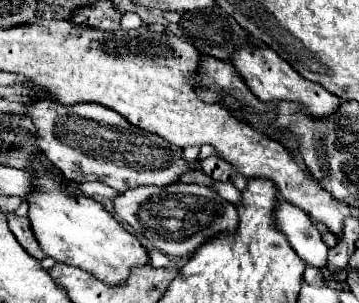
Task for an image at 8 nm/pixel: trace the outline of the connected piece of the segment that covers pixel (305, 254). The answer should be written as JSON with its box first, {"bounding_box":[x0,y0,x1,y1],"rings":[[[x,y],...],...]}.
{"bounding_box":[273,201,329,265],"rings":[[[277,201],[277,207],[273,211],[273,225],[287,237],[289,245],[307,265],[327,265],[329,247],[305,211],[301,211],[293,203]]]}

